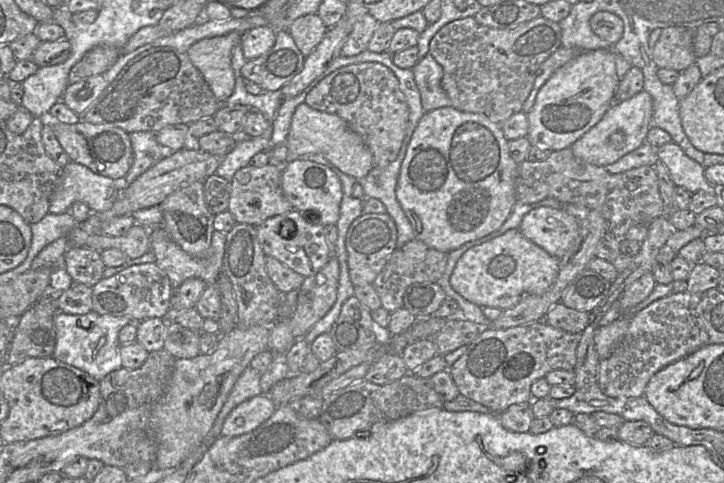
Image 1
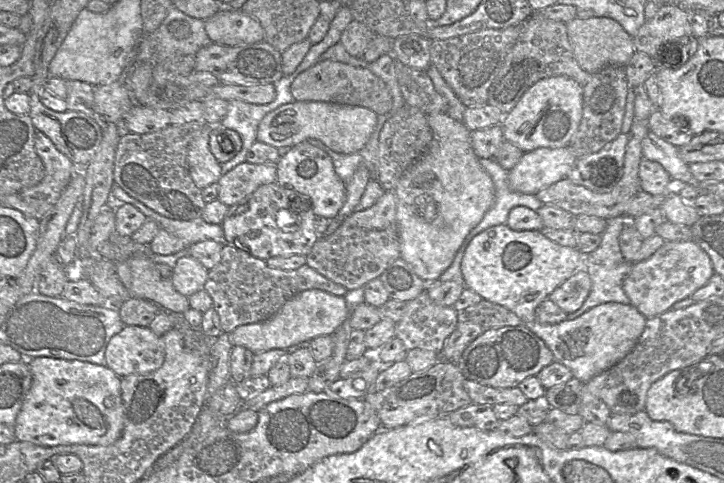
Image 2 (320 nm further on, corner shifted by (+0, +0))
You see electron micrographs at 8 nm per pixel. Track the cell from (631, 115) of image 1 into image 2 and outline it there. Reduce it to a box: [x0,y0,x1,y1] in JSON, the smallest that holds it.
[508,147,577,195]

